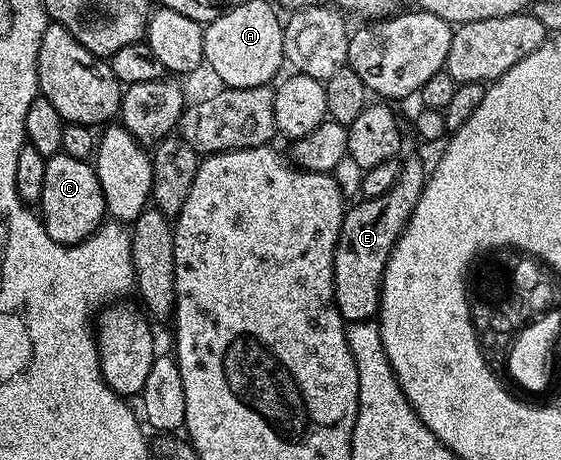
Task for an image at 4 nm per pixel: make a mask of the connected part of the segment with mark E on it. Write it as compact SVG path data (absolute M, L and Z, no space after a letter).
M405 159L396 184L384 196L355 201L347 209L334 253L334 299L343 322L368 322L377 315L388 256L424 192L427 177L420 159Z

